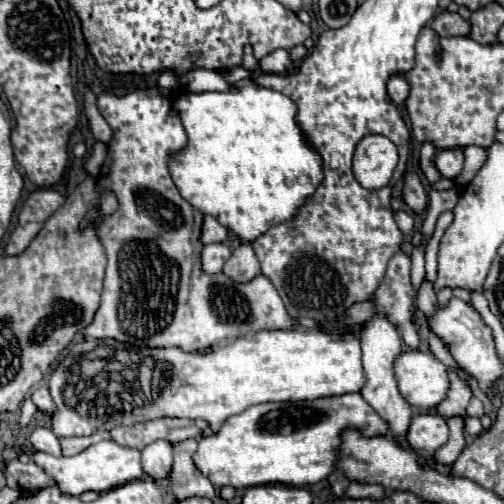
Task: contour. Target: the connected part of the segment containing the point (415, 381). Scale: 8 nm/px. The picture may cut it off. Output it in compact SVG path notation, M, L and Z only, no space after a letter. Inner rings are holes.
M403 351L393 363L393 373L403 399L421 411L433 409L449 387L445 365L431 353Z

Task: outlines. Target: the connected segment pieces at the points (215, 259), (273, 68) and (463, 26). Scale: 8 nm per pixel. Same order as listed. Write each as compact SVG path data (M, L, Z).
M211 243L203 247L203 255L201 255L201 263L203 263L203 271L207 273L219 273L223 263L227 261L227 255L231 255L231 249L225 243Z
M273 51L271 55L265 55L259 61L259 71L261 73L285 73L293 69L293 63L289 59L289 51Z
M443 11L443 13L439 13L439 15L433 19L431 29L433 29L439 37L469 35L469 21L461 19L461 17L459 17L459 13Z

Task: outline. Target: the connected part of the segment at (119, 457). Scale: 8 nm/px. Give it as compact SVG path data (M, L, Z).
M101 441L95 445L89 445L87 449L83 449L77 455L71 457L55 457L37 449L25 449L25 453L29 455L29 459L39 465L59 487L59 491L63 495L81 495L85 491L95 491L95 493L103 493L109 489L115 489L119 485L125 485L129 481L141 479L143 477L143 469L141 469L141 453L137 449L129 449L129 447L119 447L113 441Z

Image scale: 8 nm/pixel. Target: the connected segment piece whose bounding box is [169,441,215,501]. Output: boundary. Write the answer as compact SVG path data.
M181 441L173 445L175 451L175 463L169 475L171 481L171 495L181 501L189 497L209 497L215 499L213 485L195 471L191 455L195 453L195 447L191 447L191 441Z

